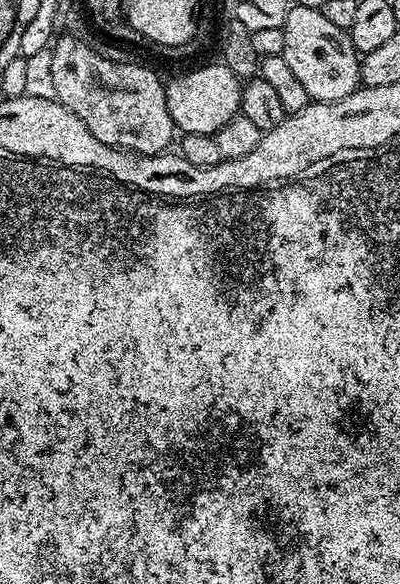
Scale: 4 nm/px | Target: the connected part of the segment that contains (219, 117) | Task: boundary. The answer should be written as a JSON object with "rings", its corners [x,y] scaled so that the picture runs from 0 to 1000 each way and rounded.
{"rings":[[[553,106],[518,110],[510,116],[488,116],[480,123],[458,123],[425,139],[415,139],[418,180],[440,221],[450,228],[513,229],[535,233],[563,209],[600,197],[598,176],[608,159],[603,139]]]}

